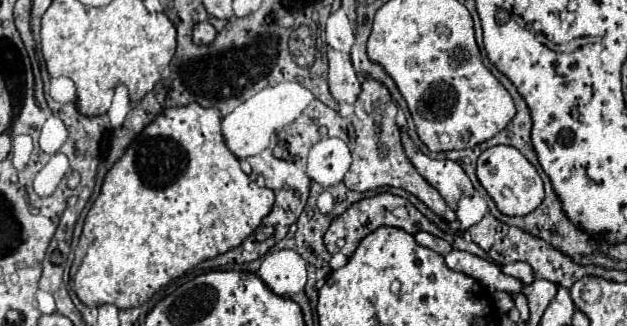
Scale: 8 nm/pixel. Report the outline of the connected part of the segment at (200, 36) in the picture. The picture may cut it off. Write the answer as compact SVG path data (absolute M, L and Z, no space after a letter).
M204 22L204 24L194 26L194 34L192 36L194 36L196 44L210 44L216 38L216 30L214 30L212 24Z

